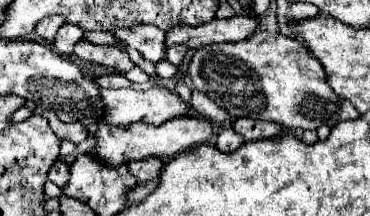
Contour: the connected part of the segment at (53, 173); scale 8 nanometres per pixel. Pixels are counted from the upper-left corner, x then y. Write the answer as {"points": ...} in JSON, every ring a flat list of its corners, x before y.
{"points":[[55,162,53,168,49,170,49,180,53,184,57,184,59,188,63,188,67,184,67,180,69,180,69,166,63,164,63,162]]}

